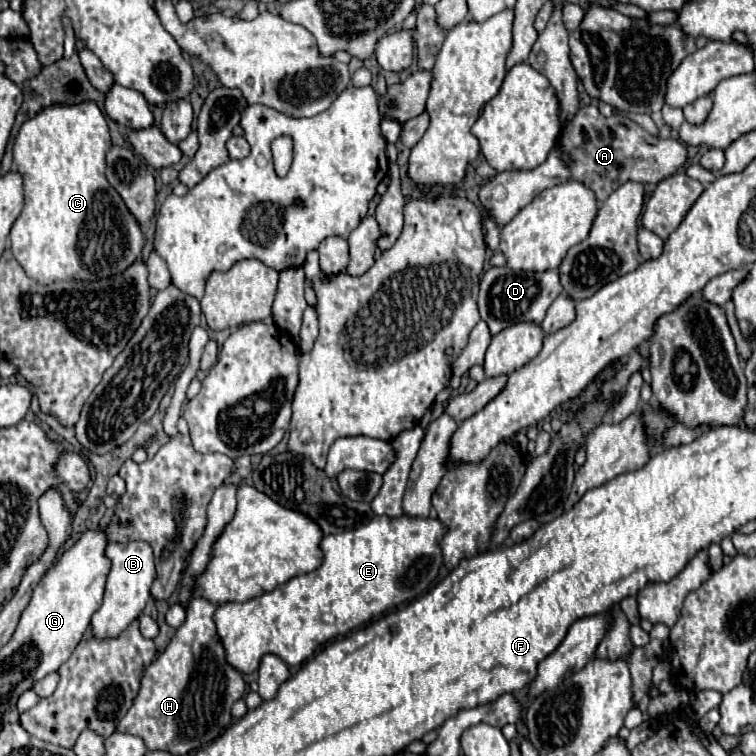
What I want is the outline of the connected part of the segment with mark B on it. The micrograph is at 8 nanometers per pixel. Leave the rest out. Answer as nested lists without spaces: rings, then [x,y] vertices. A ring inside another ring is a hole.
[[[130,541],[130,543],[110,543],[106,547],[106,555],[112,559],[112,569],[106,579],[106,593],[102,607],[92,617],[94,637],[110,637],[120,635],[144,609],[150,599],[150,587],[156,579],[154,567],[154,551],[146,541]]]

